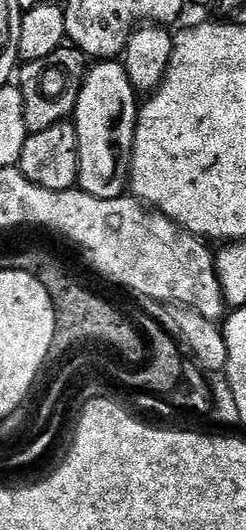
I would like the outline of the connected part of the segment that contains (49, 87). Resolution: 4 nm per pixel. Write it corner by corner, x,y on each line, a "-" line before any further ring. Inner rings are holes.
73,47
57,49
46,57
44,64
28,61
17,70
16,84
24,95
24,123
27,134
48,131
48,127
73,118
74,108
82,90
82,81
87,72
88,65
83,53

